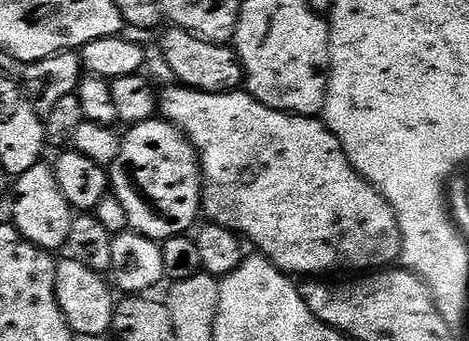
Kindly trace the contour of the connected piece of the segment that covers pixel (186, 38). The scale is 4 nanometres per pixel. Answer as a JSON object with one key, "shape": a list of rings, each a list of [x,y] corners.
{"shape":[[[169,25],[167,29],[160,38],[160,54],[179,85],[207,94],[231,94],[245,85],[244,65],[231,45],[207,42],[181,26]]]}

